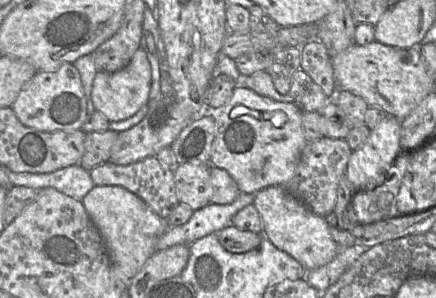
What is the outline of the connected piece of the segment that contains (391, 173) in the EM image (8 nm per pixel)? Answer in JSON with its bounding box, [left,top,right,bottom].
[345,151,410,224]

